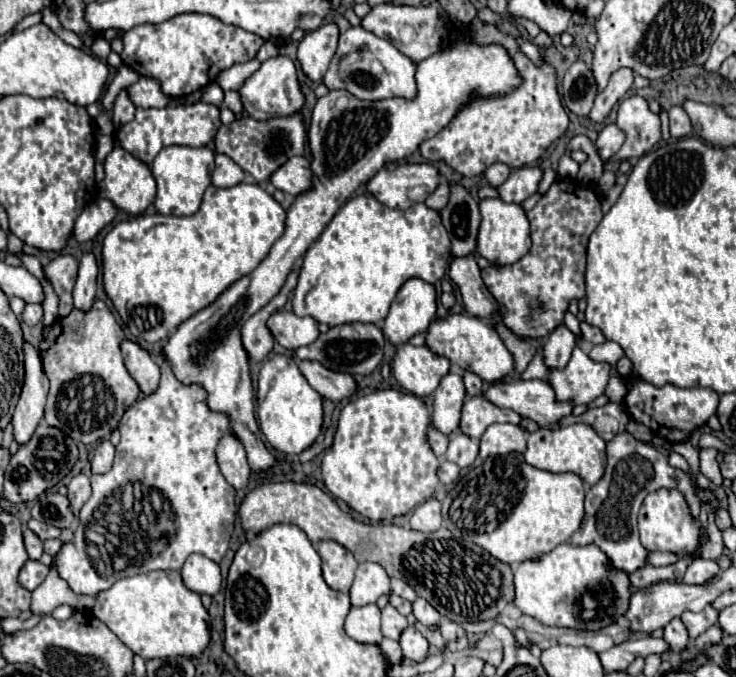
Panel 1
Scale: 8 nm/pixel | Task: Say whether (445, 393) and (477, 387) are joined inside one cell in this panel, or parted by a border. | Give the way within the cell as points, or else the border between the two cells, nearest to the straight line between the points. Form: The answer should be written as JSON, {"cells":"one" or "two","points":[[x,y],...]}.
{"cells":"two","points":[[461,371],[461,377],[463,378],[463,383],[466,389],[467,397]]}

